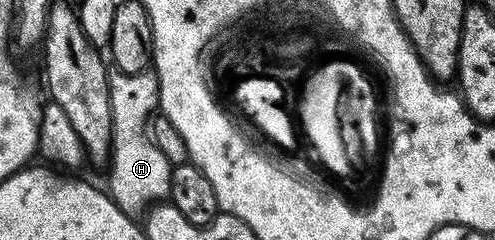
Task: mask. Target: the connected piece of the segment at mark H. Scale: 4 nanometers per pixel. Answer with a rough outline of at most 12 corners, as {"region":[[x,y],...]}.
{"region":[[115,70],[105,188],[139,218],[171,195],[173,160],[147,137],[151,70]]}

